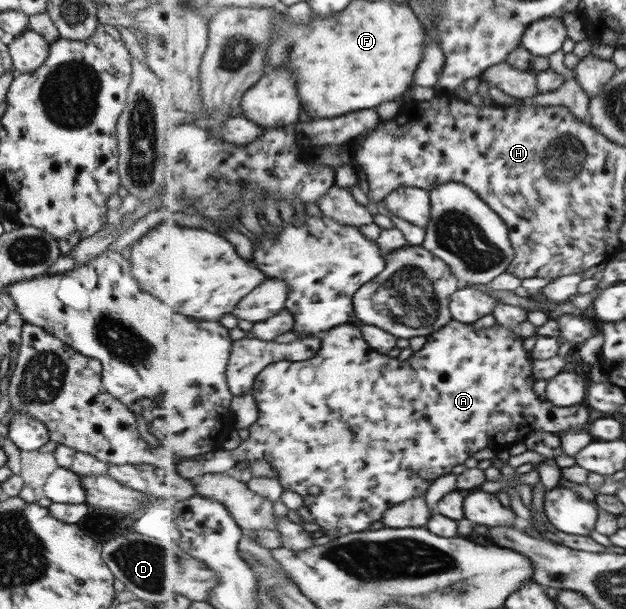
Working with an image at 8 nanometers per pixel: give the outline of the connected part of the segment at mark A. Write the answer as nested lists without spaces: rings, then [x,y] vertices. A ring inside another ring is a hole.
[[[453,319],[441,330],[426,337],[427,341],[421,349],[413,352],[407,360],[399,358],[389,358],[376,351],[366,340],[362,333],[361,326],[357,327],[353,323],[336,326],[323,333],[321,352],[317,358],[311,358],[307,362],[277,362],[273,366],[267,366],[261,376],[256,378],[256,384],[251,393],[256,398],[259,407],[259,419],[248,430],[249,438],[245,439],[234,450],[215,450],[193,454],[191,458],[183,463],[179,463],[177,470],[180,475],[187,480],[195,479],[197,475],[206,475],[217,472],[230,472],[235,469],[237,462],[251,462],[253,460],[268,461],[271,466],[279,471],[280,485],[287,490],[294,491],[303,498],[303,505],[309,509],[313,520],[321,526],[320,533],[325,534],[331,540],[351,534],[361,530],[367,530],[373,522],[381,521],[384,513],[392,506],[400,505],[402,502],[411,501],[413,498],[426,497],[427,490],[441,476],[451,474],[455,466],[464,465],[469,458],[473,458],[479,450],[484,448],[494,451],[509,451],[513,446],[524,442],[531,432],[543,431],[559,436],[565,431],[585,432],[591,423],[591,412],[588,405],[578,404],[572,407],[555,406],[546,396],[541,399],[537,392],[533,390],[536,379],[533,377],[533,355],[532,351],[525,350],[523,338],[517,329],[505,328],[496,323],[487,329],[475,329],[471,324],[465,324]],[[317,486],[320,489],[317,496],[309,494],[309,488]]]

